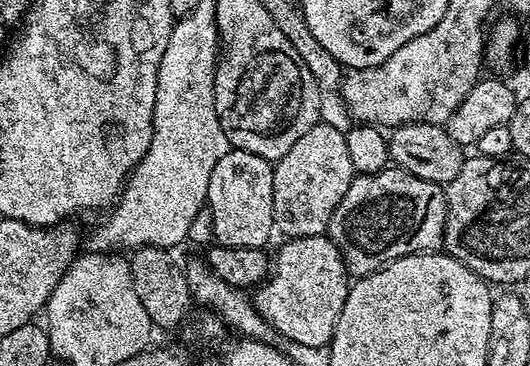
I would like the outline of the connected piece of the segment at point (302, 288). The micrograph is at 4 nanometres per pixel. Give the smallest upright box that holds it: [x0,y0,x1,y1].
[254,235,350,347]

